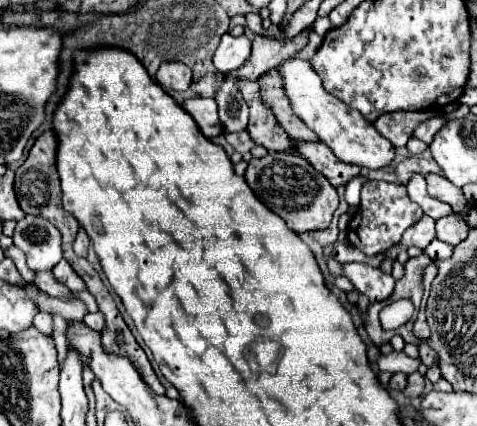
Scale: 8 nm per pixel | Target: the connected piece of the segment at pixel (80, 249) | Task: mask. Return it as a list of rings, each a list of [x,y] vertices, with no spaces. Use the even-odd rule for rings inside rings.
[[[79,229],[77,239],[75,239],[75,253],[81,257],[87,257],[87,249],[89,249],[89,237],[87,237],[85,229]]]

